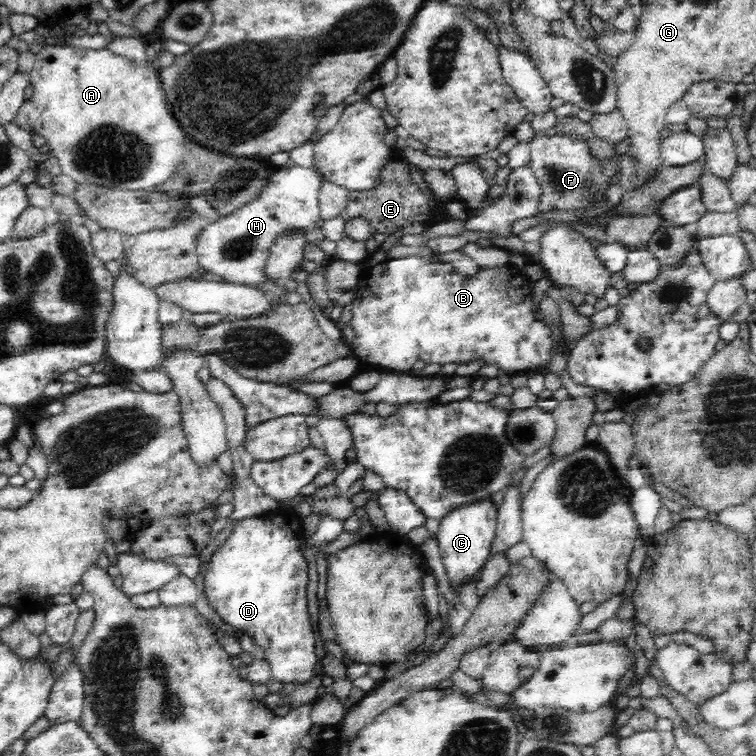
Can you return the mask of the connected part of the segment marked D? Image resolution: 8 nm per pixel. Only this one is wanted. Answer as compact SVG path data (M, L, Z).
M289 507L287 510L276 508L240 521L212 555L204 572L202 588L208 604L226 624L240 633L246 633L256 644L264 646L272 679L282 684L300 685L310 682L319 661L306 602L308 562L298 550L298 542L302 540L302 520L303 513L295 507Z

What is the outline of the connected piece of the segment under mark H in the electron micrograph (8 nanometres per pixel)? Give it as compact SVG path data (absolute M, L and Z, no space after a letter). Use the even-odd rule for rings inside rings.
M290 163L285 167L274 168L268 184L266 184L266 187L256 200L236 210L233 214L220 217L217 222L205 224L204 231L198 234L197 244L194 245L200 268L202 268L203 272L208 270L212 274L216 274L216 276L222 276L228 283L238 285L253 285L261 282L274 283L264 274L270 248L275 244L280 234L287 231L304 231L304 233L308 233L317 227L317 223L321 222L319 195L323 180L316 171L306 166Z

